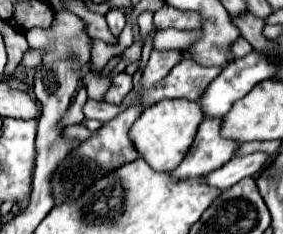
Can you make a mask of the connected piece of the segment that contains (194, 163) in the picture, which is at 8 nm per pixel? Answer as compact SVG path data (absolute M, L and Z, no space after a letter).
M219 118L203 120L201 126L197 128L197 138L193 140L193 146L189 148L189 154L183 158L177 170L169 174L175 180L197 178L221 168L227 160L231 160L235 156L237 142L225 140L219 134L219 130L221 130Z

